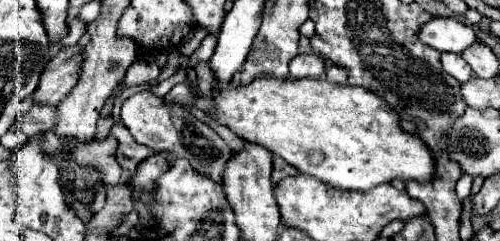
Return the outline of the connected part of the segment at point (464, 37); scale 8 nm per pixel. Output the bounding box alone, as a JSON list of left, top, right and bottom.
[419,17,477,53]

